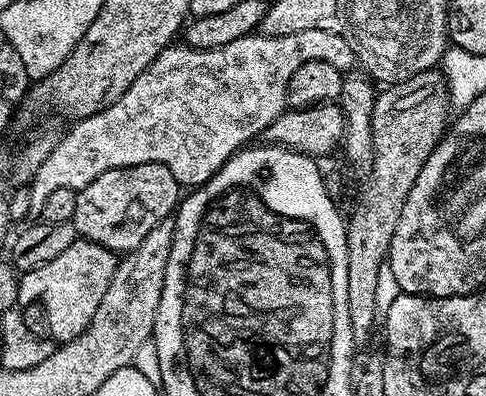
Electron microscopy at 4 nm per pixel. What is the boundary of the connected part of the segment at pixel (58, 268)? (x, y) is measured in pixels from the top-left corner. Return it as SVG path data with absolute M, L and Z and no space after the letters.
M78 239L59 258L54 258L52 262L47 262L47 266L39 266L35 270L24 273L19 279L18 305L33 304L38 300L41 308L45 311L45 324L49 327L48 335L54 341L64 342L77 338L87 330L88 324L92 320L92 315L99 307L99 302L103 299L109 283L112 282L112 275L117 268L118 257L111 250L99 246L90 240Z

